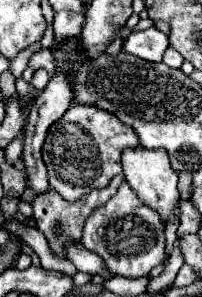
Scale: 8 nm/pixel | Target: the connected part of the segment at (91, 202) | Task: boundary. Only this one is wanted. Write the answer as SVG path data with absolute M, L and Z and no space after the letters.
M124 175L114 177L114 179L112 179L112 185L108 185L108 189L92 191L92 193L88 193L88 197L84 197L84 199L72 203L72 205L68 205L68 201L64 201L56 191L46 191L46 193L40 193L40 195L36 197L36 201L32 203L32 207L34 207L34 219L36 219L38 229L44 233L44 237L46 237L50 249L54 251L54 255L56 255L58 259L66 259L66 247L68 247L70 243L74 243L74 241L80 243L82 227L84 227L86 219L92 215L92 211L96 211L98 207L102 207L104 201L108 201L108 199L118 191L118 187L122 185L122 181L124 181Z

